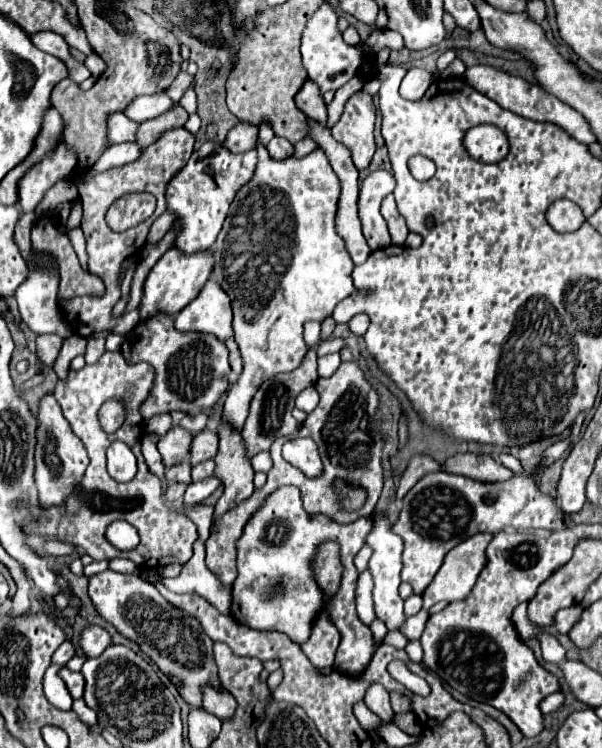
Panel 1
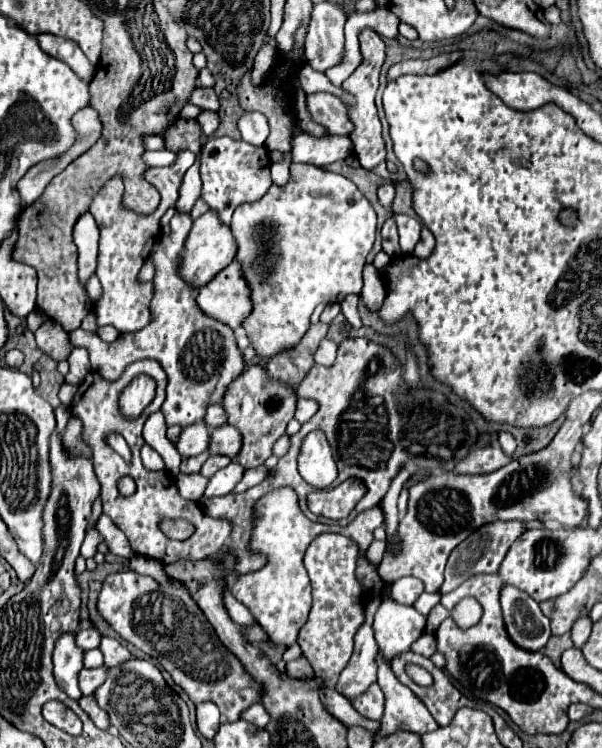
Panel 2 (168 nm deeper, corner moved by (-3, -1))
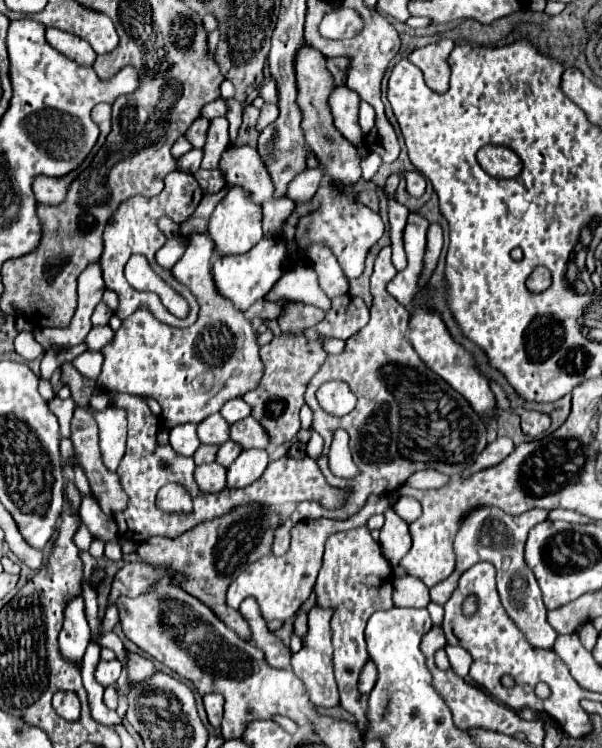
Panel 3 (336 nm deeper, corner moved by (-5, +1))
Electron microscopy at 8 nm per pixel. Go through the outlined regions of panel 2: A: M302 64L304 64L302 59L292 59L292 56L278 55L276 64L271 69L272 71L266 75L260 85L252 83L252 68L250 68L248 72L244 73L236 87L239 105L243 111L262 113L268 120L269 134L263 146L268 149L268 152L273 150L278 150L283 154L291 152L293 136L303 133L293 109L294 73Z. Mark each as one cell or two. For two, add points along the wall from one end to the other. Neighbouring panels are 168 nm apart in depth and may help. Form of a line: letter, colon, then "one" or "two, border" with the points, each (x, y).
A: one

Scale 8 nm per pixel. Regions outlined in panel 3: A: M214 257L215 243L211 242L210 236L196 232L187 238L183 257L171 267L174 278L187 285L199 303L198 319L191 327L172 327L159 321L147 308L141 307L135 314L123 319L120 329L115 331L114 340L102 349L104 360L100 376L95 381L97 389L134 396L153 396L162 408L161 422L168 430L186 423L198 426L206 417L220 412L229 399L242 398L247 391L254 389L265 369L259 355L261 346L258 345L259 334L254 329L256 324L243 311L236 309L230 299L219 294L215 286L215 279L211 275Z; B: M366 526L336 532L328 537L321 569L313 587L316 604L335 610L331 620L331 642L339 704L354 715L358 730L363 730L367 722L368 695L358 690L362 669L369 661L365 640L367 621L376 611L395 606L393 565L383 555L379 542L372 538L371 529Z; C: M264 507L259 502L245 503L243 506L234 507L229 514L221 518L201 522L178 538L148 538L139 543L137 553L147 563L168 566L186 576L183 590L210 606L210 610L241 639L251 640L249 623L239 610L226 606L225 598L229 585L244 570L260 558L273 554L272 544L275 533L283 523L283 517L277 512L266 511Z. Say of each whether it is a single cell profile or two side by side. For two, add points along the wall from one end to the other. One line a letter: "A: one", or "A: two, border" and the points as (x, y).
A: one
B: one
C: one

